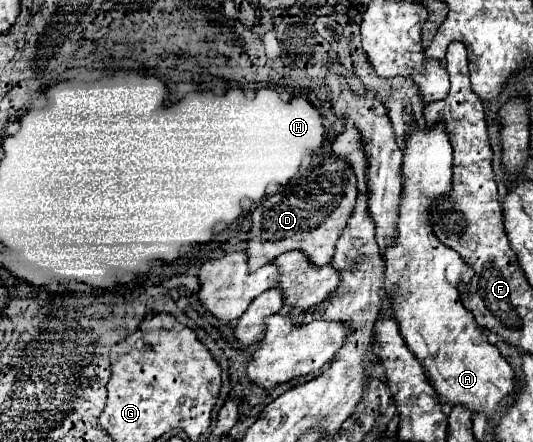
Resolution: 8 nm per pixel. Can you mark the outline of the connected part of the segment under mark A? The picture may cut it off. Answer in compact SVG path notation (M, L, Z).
M410 126L404 144L404 190L398 214L398 236L388 252L384 252L384 290L392 294L390 308L400 334L410 352L430 374L436 394L450 406L466 406L472 412L490 416L498 410L500 402L514 392L514 372L498 348L488 342L486 334L478 328L474 314L462 302L458 288L460 284L470 284L474 270L460 258L460 254L446 248L428 226L428 210L432 208L432 202L448 196L450 190L452 146L444 126L434 126L434 130Z

